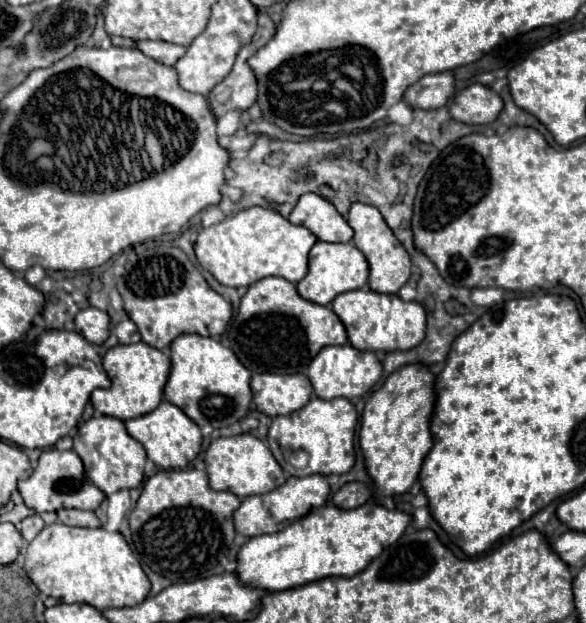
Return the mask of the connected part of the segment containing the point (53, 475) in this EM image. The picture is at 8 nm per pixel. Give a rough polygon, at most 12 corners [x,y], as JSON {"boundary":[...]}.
{"boundary":[[49,448],[19,482],[37,512],[97,510],[103,492],[73,450]]}

